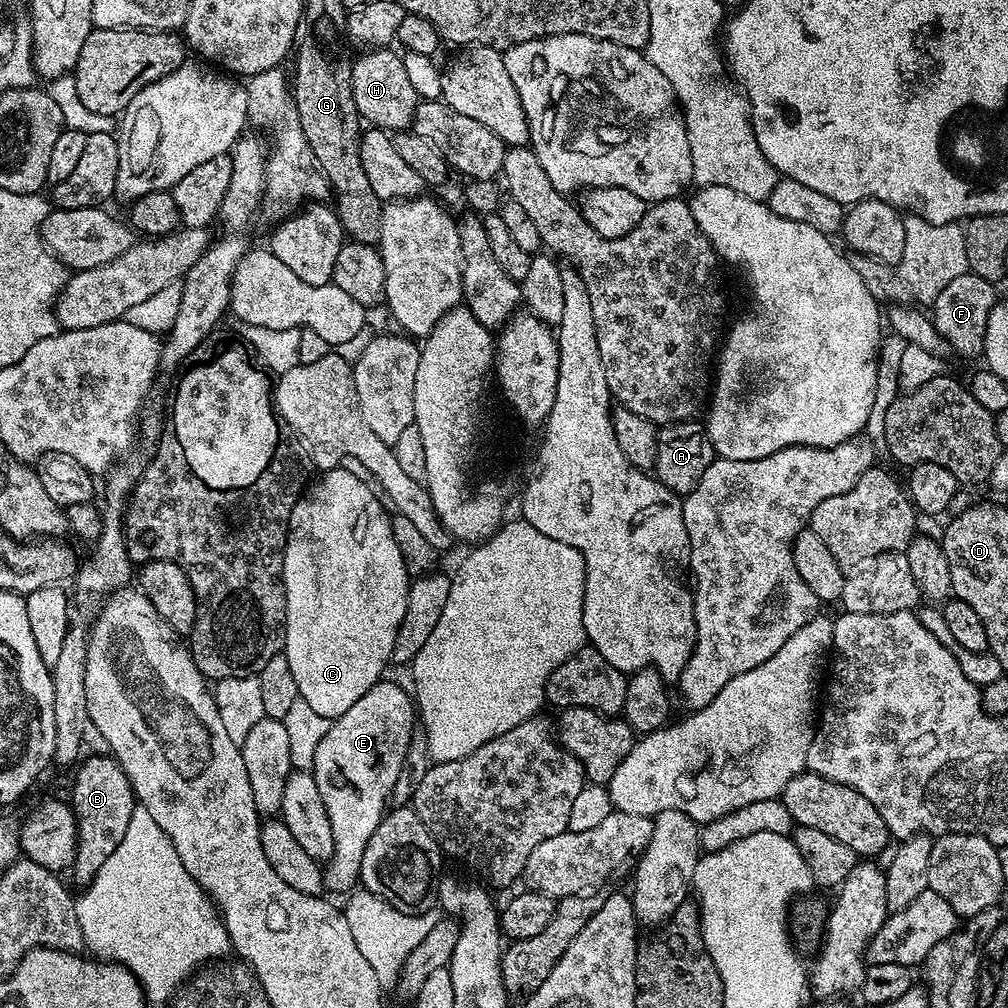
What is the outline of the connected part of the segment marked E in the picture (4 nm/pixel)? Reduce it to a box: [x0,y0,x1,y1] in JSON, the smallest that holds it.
[310,678,418,893]

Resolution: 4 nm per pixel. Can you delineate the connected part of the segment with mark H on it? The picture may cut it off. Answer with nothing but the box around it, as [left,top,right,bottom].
[352,46,418,134]

